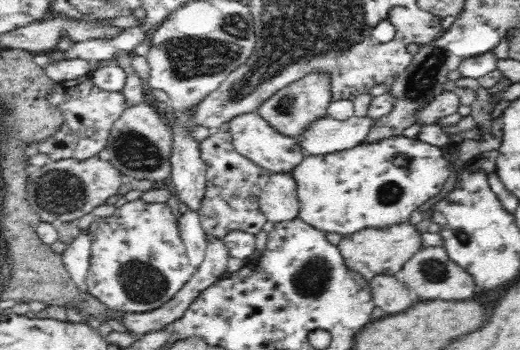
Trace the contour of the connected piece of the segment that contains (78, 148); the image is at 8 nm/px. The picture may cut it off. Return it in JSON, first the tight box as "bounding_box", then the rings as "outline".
{"bounding_box":[23,74,127,162],"outline":[[[92,74],[57,82],[46,94],[46,99],[51,106],[61,112],[62,124],[58,126],[56,132],[26,143],[23,152],[28,158],[38,153],[46,154],[52,162],[68,158],[86,160],[99,156],[99,153],[106,148],[106,140],[114,122],[127,107],[122,91],[108,92],[98,88],[92,83]]]}

